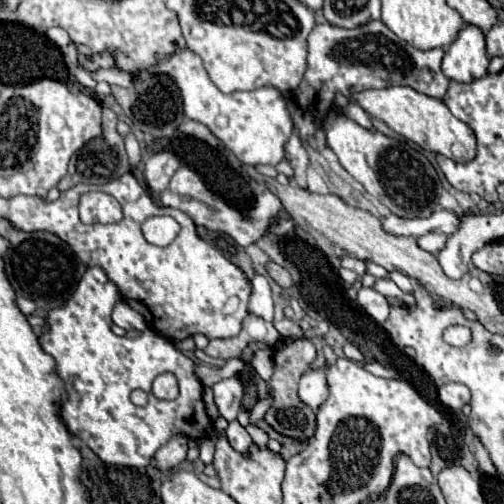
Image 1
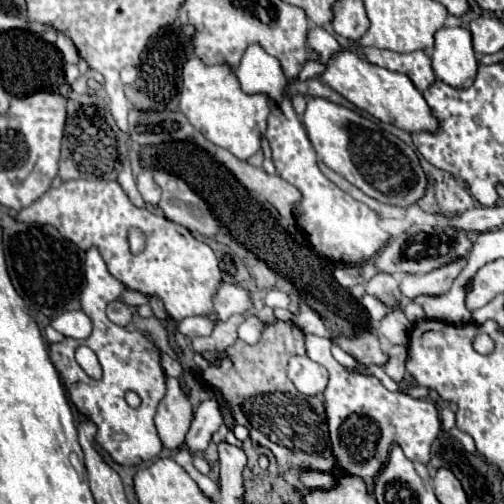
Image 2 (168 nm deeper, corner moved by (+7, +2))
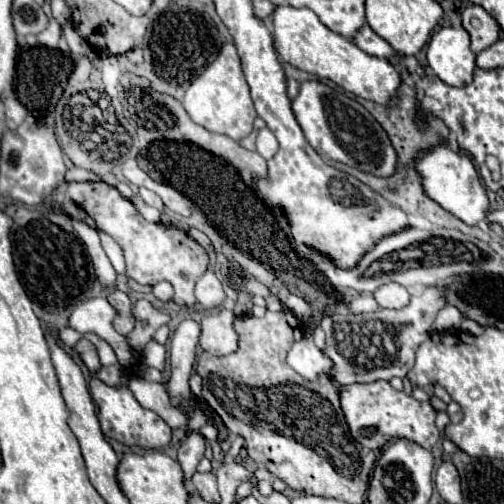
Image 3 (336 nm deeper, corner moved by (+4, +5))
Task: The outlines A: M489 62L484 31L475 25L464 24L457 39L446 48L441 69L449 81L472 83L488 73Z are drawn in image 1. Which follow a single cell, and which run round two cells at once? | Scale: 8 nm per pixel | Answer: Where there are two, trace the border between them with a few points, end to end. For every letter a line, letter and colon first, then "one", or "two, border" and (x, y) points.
A: one

